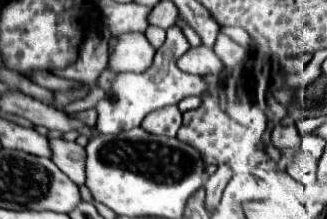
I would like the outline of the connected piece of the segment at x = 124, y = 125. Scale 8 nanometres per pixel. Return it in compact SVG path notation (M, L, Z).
M169 27L167 29L167 39L165 43L161 45L161 49L157 49L155 53L155 59L151 63L151 67L143 73L119 73L115 77L115 81L111 83L111 95L105 95L97 105L97 131L103 133L103 135L113 135L113 133L119 133L119 131L129 131L133 127L139 127L141 121L157 111L157 109L163 109L167 105L177 105L181 99L185 97L191 97L191 95L203 95L203 93L211 93L211 91L217 91L217 95L223 95L223 103L225 103L225 109L227 113L241 121L241 123L253 123L259 119L259 111L251 105L243 105L243 103L235 103L227 91L223 91L221 85L207 85L199 75L189 75L189 73L183 73L177 69L175 61L189 49L189 43L187 39L183 37L183 33L179 31L179 27Z

